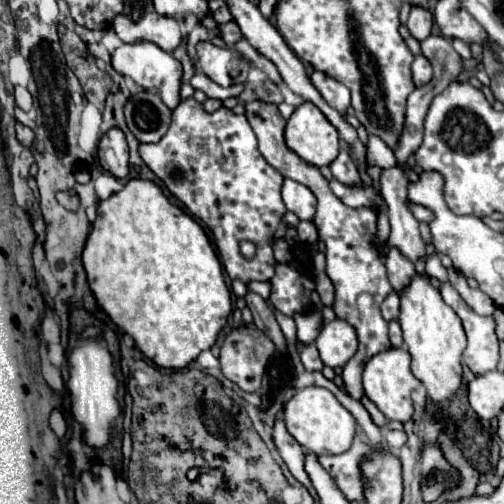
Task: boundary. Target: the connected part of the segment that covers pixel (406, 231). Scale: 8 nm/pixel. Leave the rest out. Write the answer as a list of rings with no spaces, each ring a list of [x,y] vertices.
[[[399,167],[383,169],[379,175],[379,189],[391,223],[391,235],[387,243],[397,247],[411,261],[425,257],[425,243],[419,235],[419,221],[407,207],[407,181],[403,171]]]

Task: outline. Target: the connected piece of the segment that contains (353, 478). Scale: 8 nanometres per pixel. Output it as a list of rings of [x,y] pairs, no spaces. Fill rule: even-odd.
[[[355,437],[355,443],[349,451],[341,455],[329,455],[319,457],[319,463],[327,469],[327,473],[335,479],[337,487],[343,491],[343,495],[349,501],[363,503],[363,477],[359,463],[363,459],[371,457],[371,447],[367,443],[361,443],[359,437]]]

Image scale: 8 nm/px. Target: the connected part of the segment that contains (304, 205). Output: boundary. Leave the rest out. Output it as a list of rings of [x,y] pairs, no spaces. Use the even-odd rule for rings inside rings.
[[[285,179],[283,187],[281,187],[281,195],[287,205],[287,211],[293,211],[299,219],[309,219],[309,221],[313,219],[317,199],[309,187],[305,187],[303,183],[297,183],[293,179]]]

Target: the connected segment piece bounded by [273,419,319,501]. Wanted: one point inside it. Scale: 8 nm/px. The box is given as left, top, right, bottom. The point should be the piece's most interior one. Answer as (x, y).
(291, 452)

